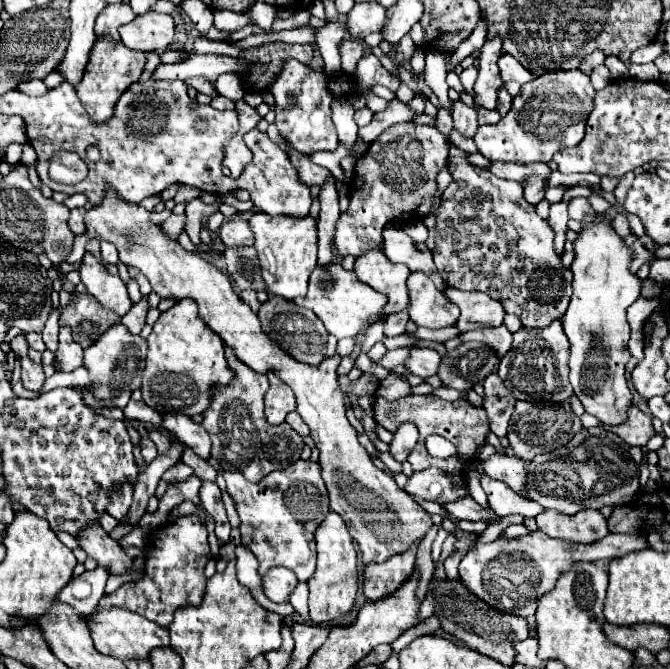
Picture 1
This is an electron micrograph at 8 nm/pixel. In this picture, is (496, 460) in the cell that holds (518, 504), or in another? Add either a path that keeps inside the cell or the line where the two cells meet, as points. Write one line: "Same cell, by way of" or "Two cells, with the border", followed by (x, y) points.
Two cells, with the border (485, 474), (488, 477), (492, 477), (492, 479), (504, 482), (516, 493), (524, 495)

